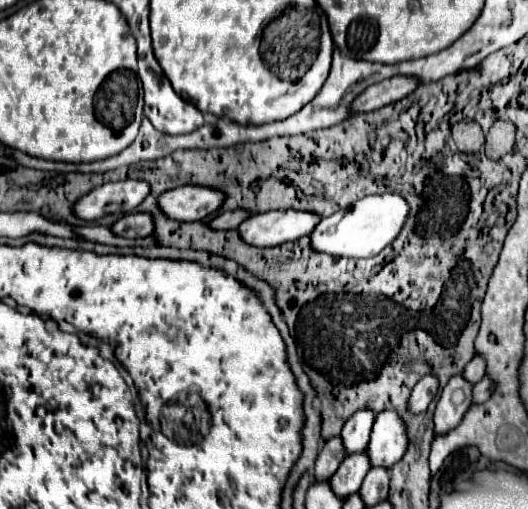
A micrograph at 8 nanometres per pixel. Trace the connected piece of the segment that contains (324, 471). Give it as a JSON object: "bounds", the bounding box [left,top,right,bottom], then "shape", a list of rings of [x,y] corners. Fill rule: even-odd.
{"bounds":[314,436,344,480],"shape":[[[334,436],[324,444],[324,448],[318,454],[316,468],[314,468],[316,478],[328,480],[336,472],[336,468],[342,464],[342,460],[344,460],[344,444],[340,444],[340,436]]]}

